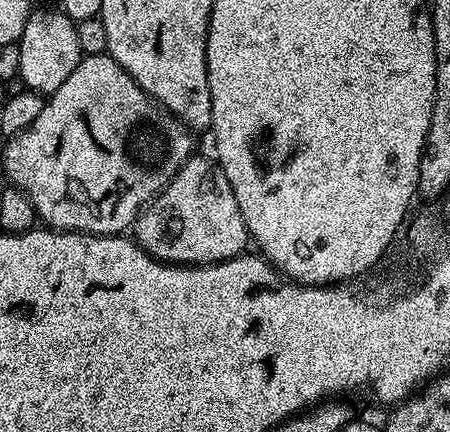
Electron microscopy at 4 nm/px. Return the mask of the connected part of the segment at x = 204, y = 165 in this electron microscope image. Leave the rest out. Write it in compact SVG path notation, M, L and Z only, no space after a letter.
M199 154L186 160L167 187L139 213L133 239L154 260L188 266L231 260L249 244L245 218L241 218L241 206L237 206L225 170L214 159L206 160Z

